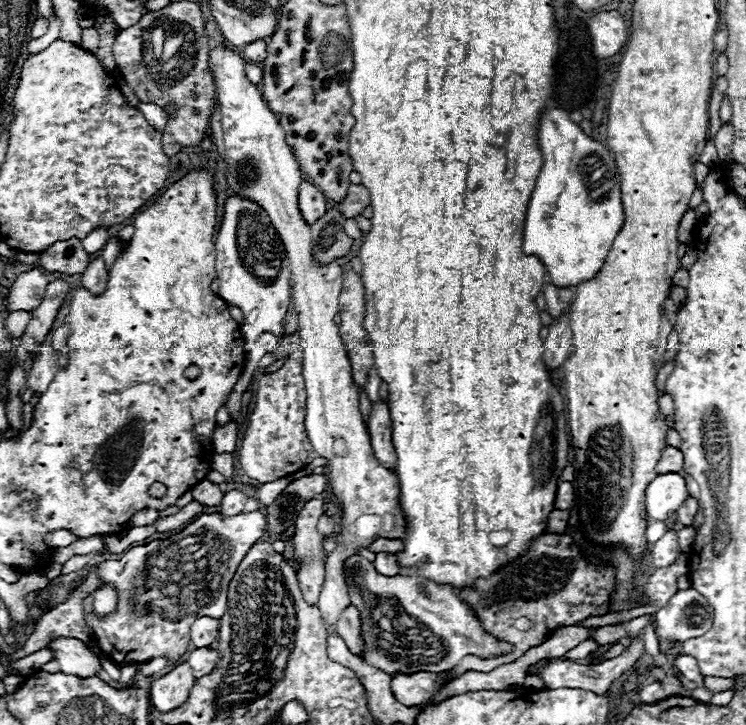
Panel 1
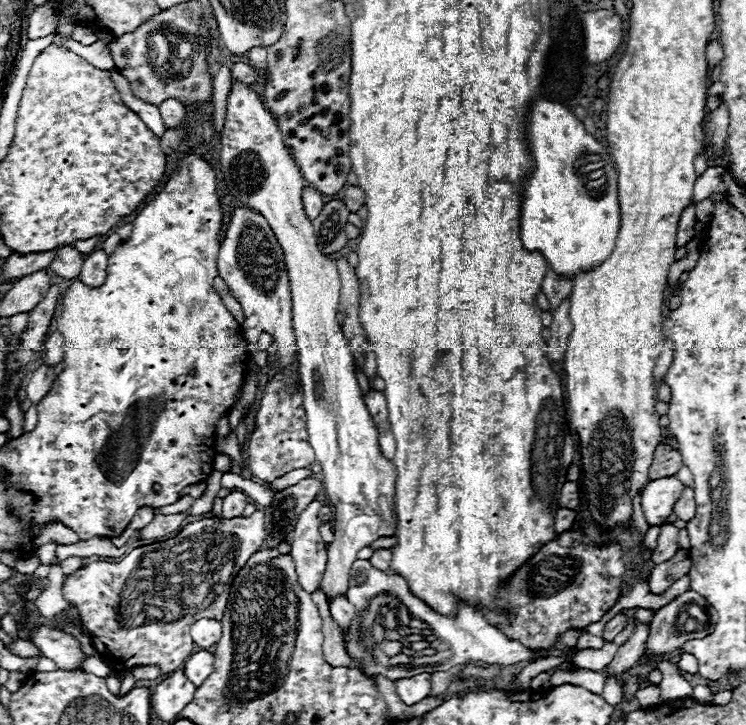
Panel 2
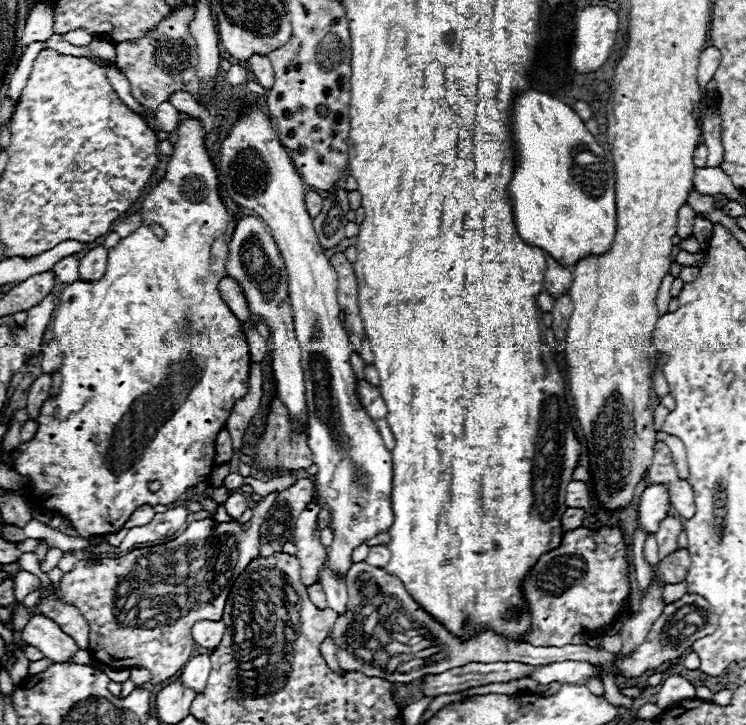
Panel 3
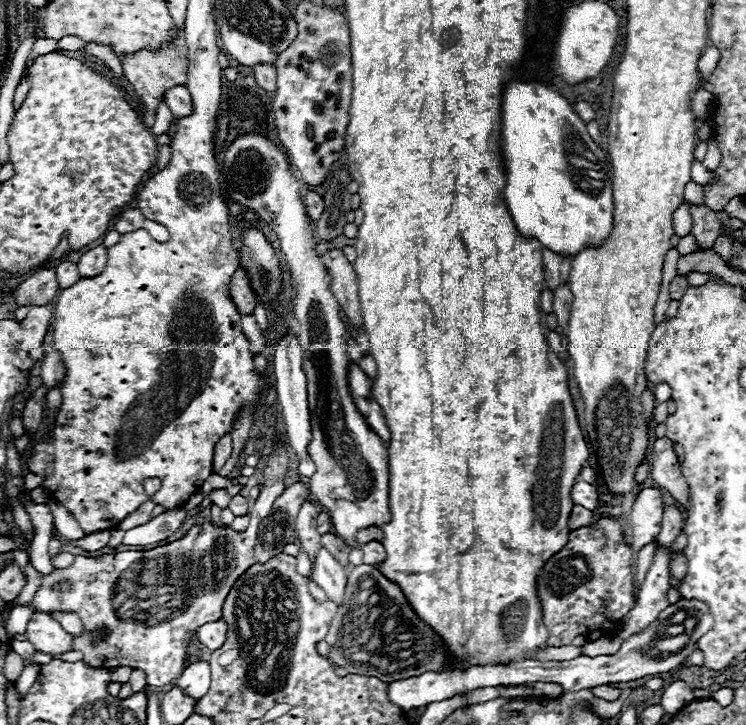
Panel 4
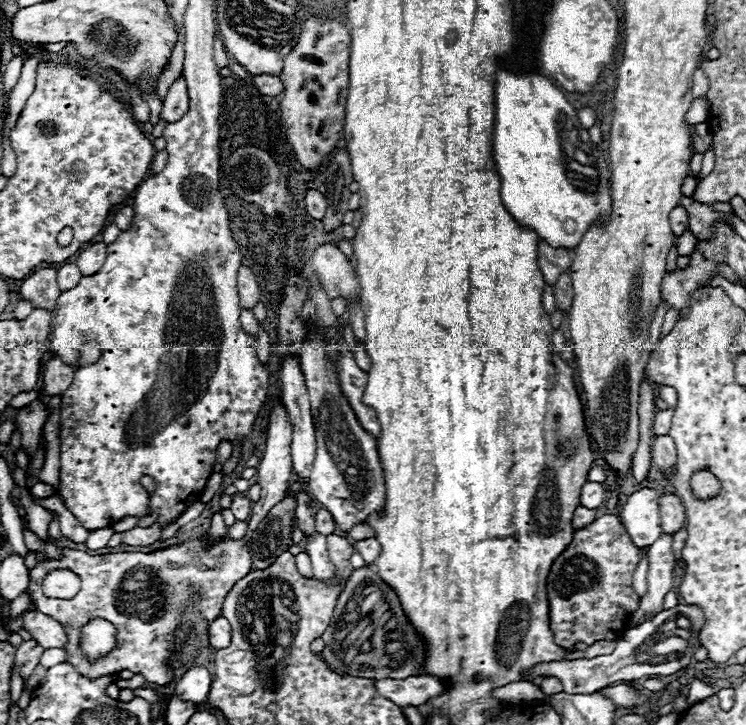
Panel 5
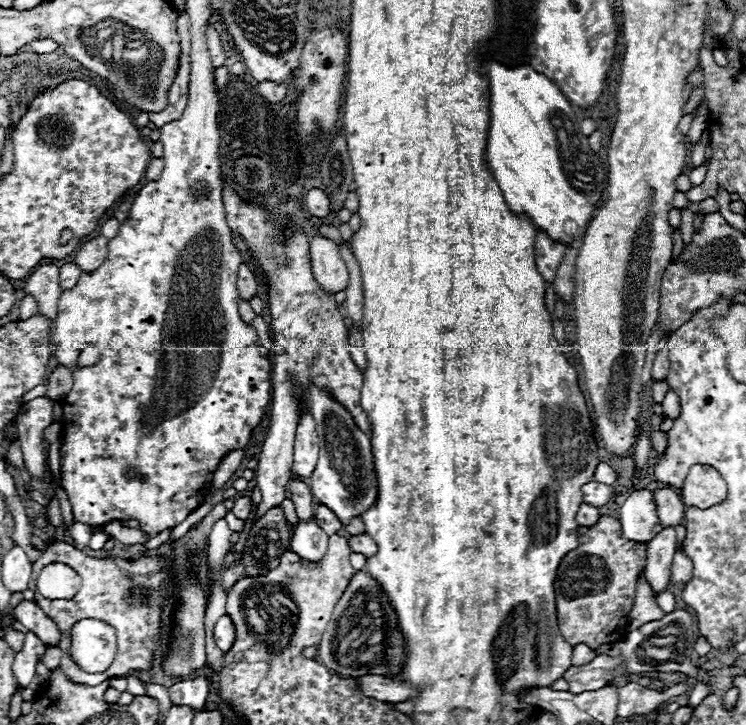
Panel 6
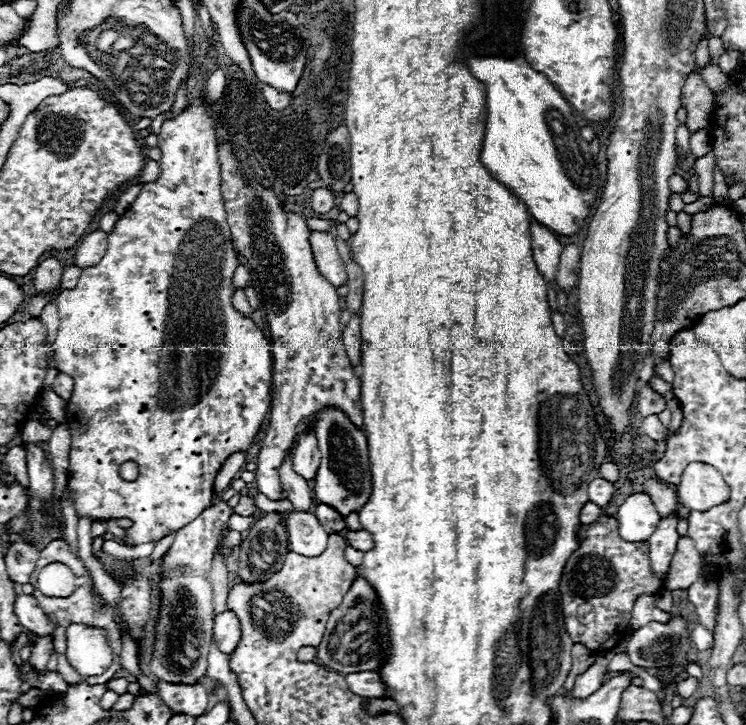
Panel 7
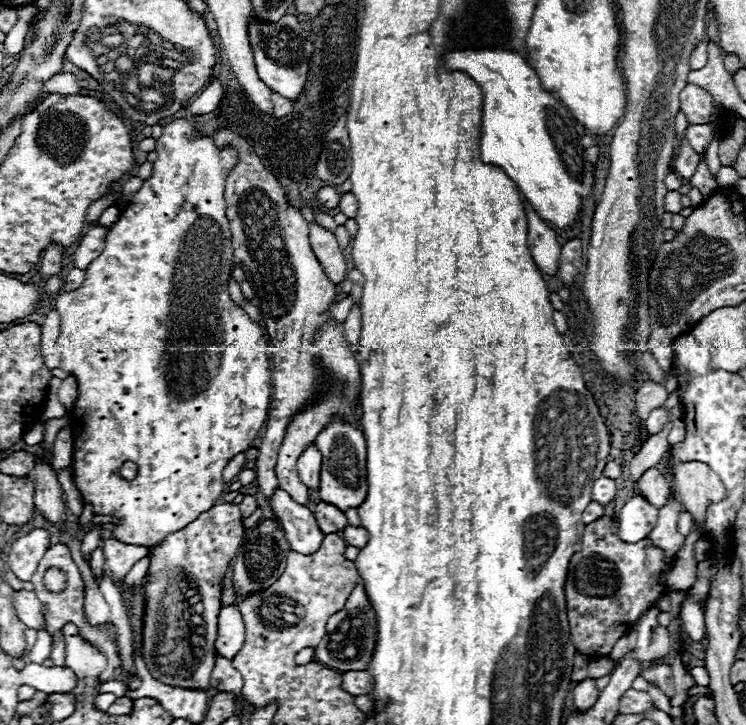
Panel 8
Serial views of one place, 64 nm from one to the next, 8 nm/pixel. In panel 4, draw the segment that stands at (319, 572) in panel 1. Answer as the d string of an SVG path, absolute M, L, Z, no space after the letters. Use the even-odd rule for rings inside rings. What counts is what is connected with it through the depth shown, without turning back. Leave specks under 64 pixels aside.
M304 502L304 506L298 512L296 526L294 526L294 532L300 540L302 550L308 554L312 568L314 568L314 560L316 560L318 548L320 548L320 534L316 530L316 516L318 516L316 506L312 502Z

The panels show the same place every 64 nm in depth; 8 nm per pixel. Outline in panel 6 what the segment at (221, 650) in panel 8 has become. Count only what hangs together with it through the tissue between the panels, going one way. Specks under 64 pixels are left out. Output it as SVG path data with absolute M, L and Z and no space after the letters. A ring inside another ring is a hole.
M222 616L216 626L214 626L214 638L216 638L216 646L222 650L222 652L228 652L234 644L234 636L236 636L236 630L234 630L234 624L228 616Z

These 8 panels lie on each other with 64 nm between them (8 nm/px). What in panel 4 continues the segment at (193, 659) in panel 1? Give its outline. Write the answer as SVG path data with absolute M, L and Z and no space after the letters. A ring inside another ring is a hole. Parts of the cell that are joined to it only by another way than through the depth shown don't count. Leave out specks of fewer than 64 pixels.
M206 660L190 662L188 668L184 668L180 680L176 680L176 686L196 700L202 698L210 688L210 664Z

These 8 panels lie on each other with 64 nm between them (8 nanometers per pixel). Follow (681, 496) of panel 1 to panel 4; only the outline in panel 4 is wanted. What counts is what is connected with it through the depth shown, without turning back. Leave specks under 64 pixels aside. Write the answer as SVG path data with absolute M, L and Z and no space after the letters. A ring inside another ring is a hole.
M644 488L628 514L628 530L632 534L630 546L634 550L640 550L644 544L656 540L660 532L660 522L664 516L664 490L660 488Z

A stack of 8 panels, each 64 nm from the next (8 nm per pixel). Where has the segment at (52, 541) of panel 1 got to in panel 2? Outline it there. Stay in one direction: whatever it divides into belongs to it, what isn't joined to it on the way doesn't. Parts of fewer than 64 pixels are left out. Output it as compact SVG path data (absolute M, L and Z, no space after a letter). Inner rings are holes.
M50 523L46 525L45 533L34 540L33 552L49 541L55 541L61 545L70 545L78 542L78 535L70 528L60 523Z

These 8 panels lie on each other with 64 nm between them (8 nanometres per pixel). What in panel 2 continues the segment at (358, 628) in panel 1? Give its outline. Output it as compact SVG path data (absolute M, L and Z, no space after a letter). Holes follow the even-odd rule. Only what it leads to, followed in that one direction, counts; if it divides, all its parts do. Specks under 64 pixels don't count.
M338 598L332 606L330 606L330 612L334 616L334 620L338 622L338 626L342 630L348 630L352 620L354 620L354 614L356 614L356 608L346 600L346 598Z

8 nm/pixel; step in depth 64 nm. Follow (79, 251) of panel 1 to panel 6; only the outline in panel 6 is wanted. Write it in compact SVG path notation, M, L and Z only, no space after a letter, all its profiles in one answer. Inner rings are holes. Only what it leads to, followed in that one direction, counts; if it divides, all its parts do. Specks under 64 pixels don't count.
M64 264L64 266L60 268L60 288L62 288L62 290L74 288L74 284L76 284L78 278L80 278L80 274L82 274L82 270L80 270L76 264Z

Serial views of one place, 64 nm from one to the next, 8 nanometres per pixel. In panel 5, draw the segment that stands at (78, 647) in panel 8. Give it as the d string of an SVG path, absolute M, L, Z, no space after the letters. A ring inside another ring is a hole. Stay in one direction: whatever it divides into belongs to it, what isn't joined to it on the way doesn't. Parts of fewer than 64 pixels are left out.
M94 620L82 628L82 650L96 658L98 654L106 654L112 650L116 638L116 628L106 620Z

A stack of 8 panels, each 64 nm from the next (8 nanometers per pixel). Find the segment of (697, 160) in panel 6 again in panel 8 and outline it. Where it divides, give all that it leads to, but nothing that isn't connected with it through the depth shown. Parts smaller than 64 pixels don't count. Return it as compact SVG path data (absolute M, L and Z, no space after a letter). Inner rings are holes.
M690 124L690 126L684 130L684 134L686 134L690 146L692 146L698 154L704 154L706 148L708 148L708 144L710 144L710 140L714 138L714 130L712 130L710 124L694 124L694 126Z

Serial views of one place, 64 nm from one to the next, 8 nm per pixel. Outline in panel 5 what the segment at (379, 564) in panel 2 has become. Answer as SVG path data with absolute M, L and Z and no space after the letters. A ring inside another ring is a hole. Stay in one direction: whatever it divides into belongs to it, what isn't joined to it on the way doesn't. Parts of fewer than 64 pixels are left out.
M376 538L352 542L352 546L354 546L354 550L356 550L358 554L362 554L362 558L364 558L366 564L372 564L372 562L380 556L380 552L382 552L382 548L380 548L380 544L378 544Z

